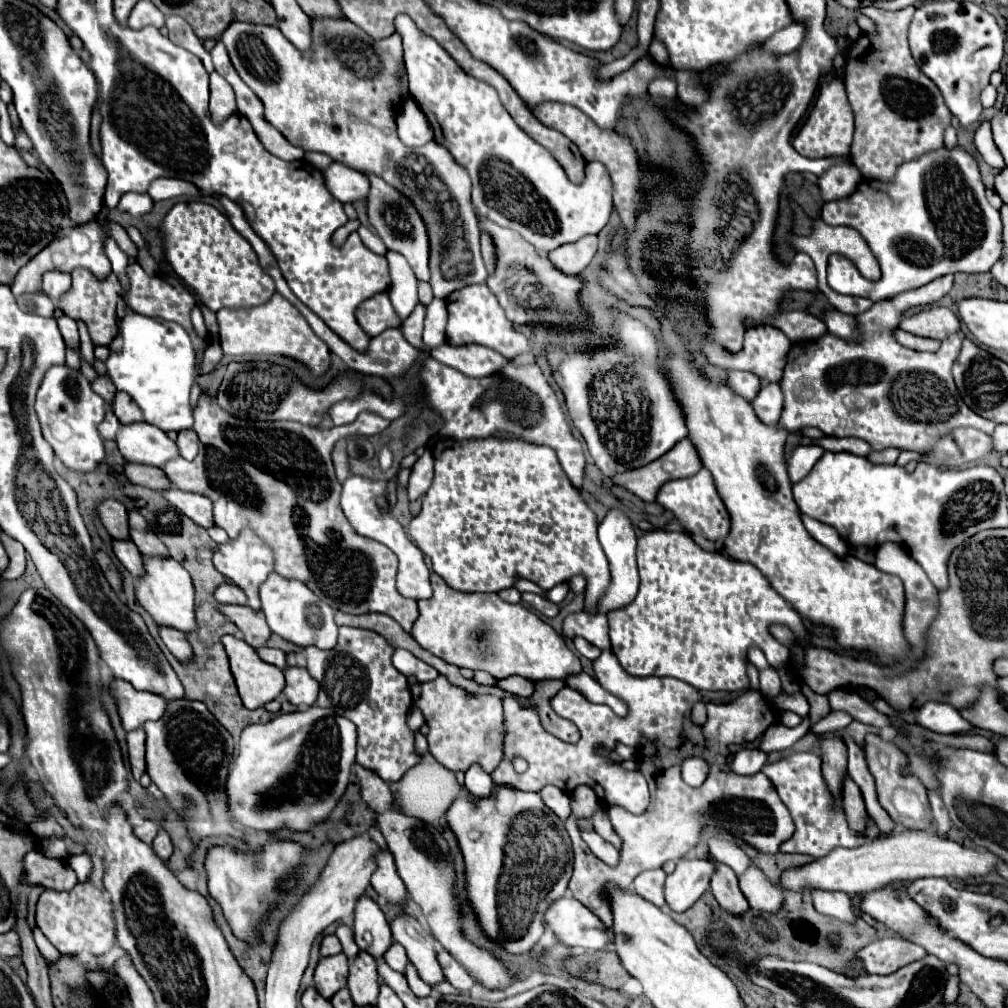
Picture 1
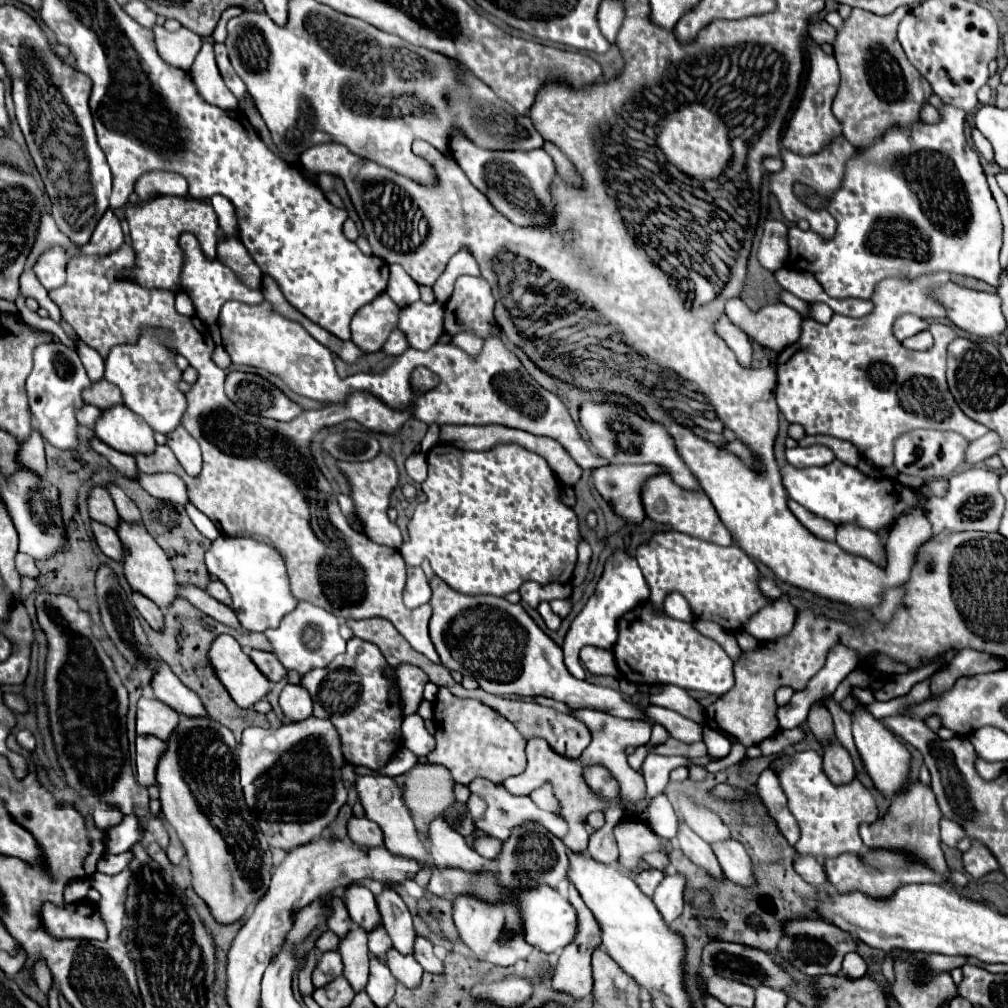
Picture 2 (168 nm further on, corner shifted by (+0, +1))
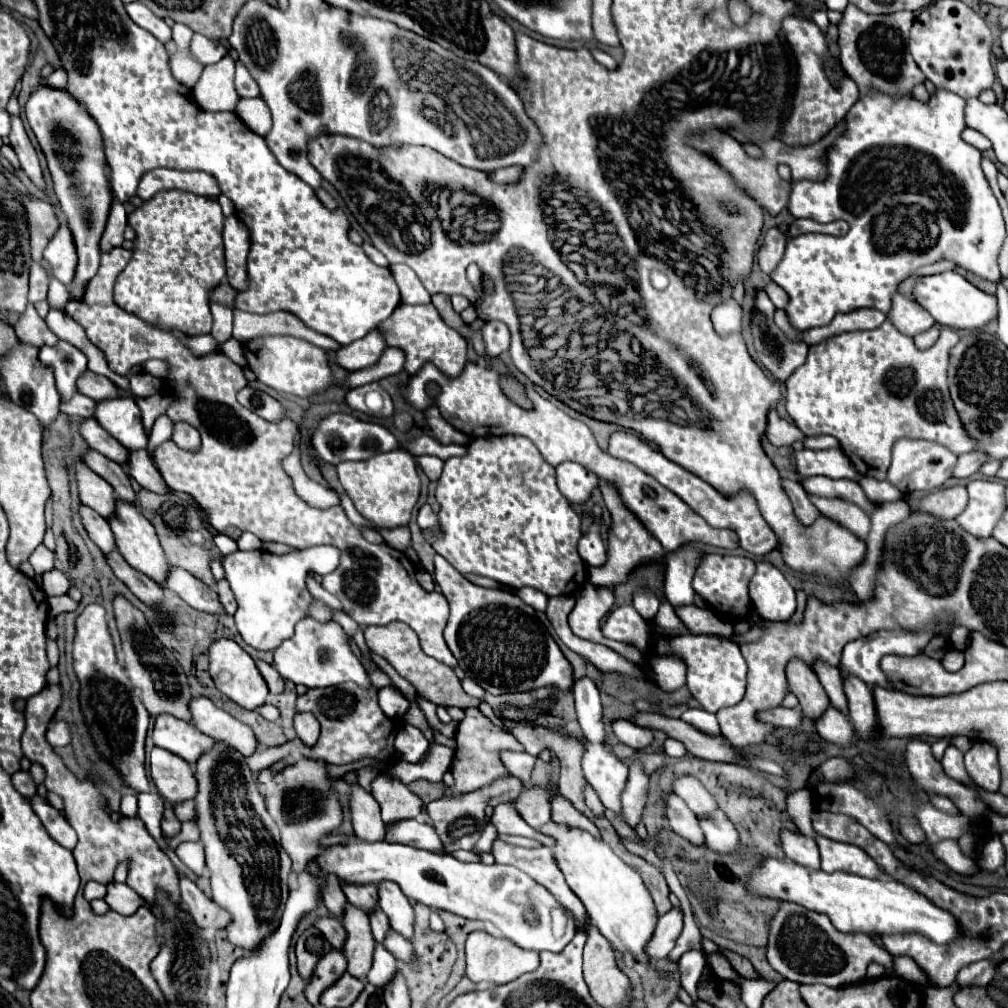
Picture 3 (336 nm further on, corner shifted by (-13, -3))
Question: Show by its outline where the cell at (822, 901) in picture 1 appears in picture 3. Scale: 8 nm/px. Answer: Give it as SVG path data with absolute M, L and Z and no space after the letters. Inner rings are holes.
M781 829L779 839L785 855L791 861L801 863L809 869L819 869L819 851L815 839L807 835L799 835L799 831L789 831L789 829Z

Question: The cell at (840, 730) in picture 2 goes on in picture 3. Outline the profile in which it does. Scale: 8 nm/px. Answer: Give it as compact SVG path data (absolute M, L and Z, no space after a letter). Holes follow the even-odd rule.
M815 663L813 665L813 671L817 673L827 697L831 699L831 703L847 713L847 699L845 699L845 693L843 693L843 679L841 679L841 673L837 667L829 667L829 663Z

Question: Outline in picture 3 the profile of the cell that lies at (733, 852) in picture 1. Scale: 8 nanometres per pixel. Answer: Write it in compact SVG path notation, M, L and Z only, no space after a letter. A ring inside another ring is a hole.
M679 775L673 779L673 793L679 795L695 815L705 815L717 809L717 801L713 795L701 785L701 781L693 775Z

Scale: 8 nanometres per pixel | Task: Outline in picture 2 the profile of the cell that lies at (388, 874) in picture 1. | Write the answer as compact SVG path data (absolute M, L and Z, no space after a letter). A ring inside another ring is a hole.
M352 817L348 821L348 835L362 849L384 845L384 835L380 827L376 827L376 823L366 817Z

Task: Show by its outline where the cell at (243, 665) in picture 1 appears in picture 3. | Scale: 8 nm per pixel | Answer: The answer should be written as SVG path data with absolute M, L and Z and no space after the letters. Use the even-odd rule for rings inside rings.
M219 639L209 647L209 675L221 693L245 709L261 707L269 695L267 683L257 671L253 659L231 639Z

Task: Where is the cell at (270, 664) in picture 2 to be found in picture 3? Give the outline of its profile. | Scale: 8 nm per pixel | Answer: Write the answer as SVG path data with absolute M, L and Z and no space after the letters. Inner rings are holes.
M255 661L255 665L257 665L261 677L265 679L267 687L269 687L269 693L283 693L285 681L283 681L283 677L273 669L273 665L269 665L269 663L265 663L265 661Z

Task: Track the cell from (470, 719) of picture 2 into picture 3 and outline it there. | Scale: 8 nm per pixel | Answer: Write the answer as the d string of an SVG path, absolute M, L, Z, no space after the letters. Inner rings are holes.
M469 707L465 709L465 719L459 723L459 731L457 731L457 749L455 749L455 757L453 757L453 765L451 765L451 773L455 777L455 791L457 793L469 793L469 791L477 791L485 785L491 785L495 779L499 779L501 775L507 773L507 769L503 767L501 759L499 759L499 751L501 749L513 749L513 751L525 751L521 747L521 743L509 733L501 731L497 725L491 723L491 719L487 719L479 709Z

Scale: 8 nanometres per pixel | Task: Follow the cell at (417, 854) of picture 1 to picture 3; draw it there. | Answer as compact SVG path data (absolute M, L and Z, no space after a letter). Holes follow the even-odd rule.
M385 773L377 775L371 783L371 793L381 805L383 821L389 825L399 819L411 819L421 813L421 799L409 791L405 783Z

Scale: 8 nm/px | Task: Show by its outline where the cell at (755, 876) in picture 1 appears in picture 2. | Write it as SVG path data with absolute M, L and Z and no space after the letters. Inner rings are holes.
M730 839L728 843L714 845L712 849L728 879L732 879L734 883L740 883L740 887L752 887L752 883L756 881L756 875L752 871L752 861L746 849L738 841Z

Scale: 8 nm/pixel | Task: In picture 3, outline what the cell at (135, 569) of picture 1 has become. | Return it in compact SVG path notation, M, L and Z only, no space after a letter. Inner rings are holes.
M79 505L79 515L83 521L83 527L89 535L89 539L103 551L109 553L115 549L115 539L111 533L111 527L107 523L107 519L103 519L101 515L97 515L93 509L89 509L87 505Z

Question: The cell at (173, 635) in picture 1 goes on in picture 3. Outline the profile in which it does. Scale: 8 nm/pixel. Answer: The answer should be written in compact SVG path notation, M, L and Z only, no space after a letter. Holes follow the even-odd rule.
M111 551L105 553L105 559L109 563L109 567L113 569L115 577L125 583L133 595L137 595L143 603L159 603L163 599L163 589L157 587L157 583L153 579L149 579L147 575L143 575L141 571L133 569L119 551Z

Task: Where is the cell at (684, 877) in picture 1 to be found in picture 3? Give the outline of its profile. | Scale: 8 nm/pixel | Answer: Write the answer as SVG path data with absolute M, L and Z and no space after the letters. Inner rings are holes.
M671 909L657 921L653 939L649 939L649 947L645 947L645 955L649 955L653 963L659 959L665 959L673 949L681 929L683 929L683 911Z

